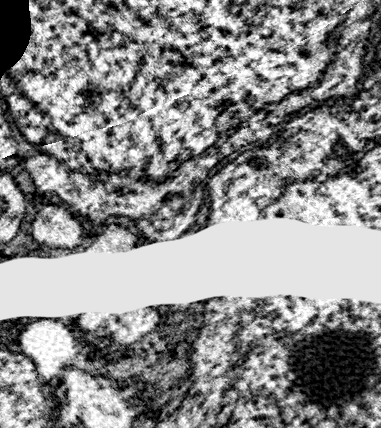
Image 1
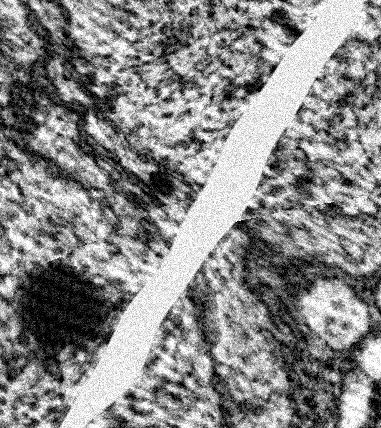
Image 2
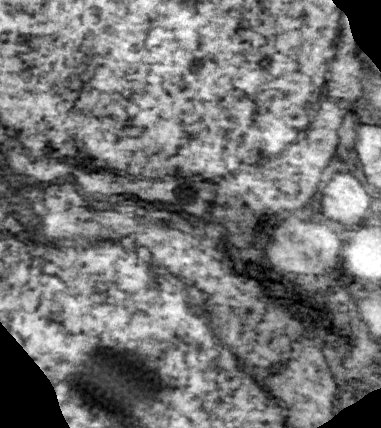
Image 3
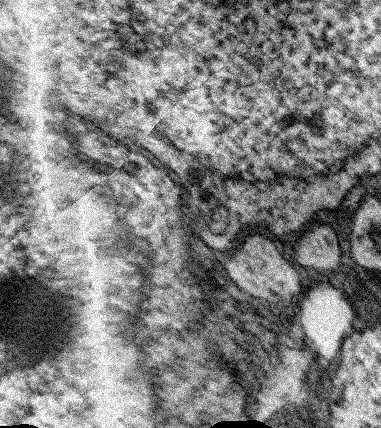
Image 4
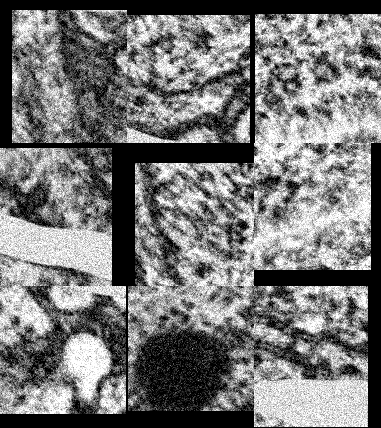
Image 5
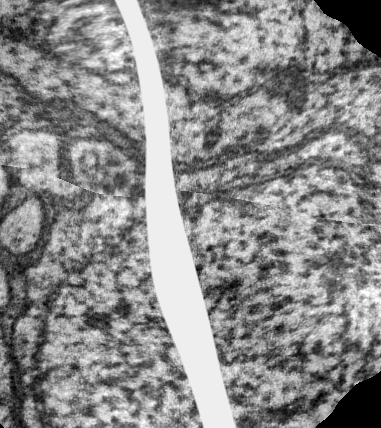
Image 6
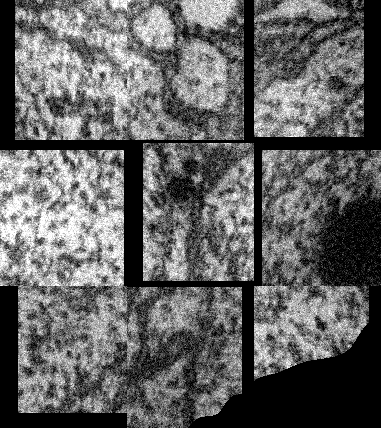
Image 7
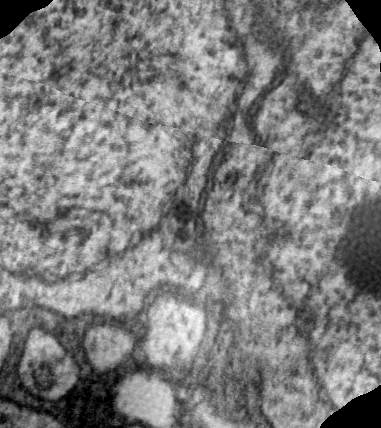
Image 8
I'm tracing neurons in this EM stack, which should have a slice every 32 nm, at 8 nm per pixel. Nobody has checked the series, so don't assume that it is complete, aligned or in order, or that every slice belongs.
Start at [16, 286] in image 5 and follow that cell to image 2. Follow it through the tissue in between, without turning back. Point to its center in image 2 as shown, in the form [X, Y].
[335, 313]

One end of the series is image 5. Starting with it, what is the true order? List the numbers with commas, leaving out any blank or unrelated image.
5, 1, 6, 4, 8, 7, 3, 2

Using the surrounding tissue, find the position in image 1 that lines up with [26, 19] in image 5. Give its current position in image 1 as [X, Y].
[243, 210]

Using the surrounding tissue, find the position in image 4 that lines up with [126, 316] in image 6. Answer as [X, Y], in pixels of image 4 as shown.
[293, 112]

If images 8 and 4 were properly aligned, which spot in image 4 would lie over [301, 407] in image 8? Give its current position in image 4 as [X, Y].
[199, 415]

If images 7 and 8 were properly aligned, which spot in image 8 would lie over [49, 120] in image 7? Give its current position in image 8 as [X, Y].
[20, 203]

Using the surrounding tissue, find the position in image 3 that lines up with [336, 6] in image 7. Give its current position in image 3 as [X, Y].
[355, 368]

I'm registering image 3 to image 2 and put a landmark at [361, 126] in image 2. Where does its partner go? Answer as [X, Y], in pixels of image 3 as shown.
[271, 39]

